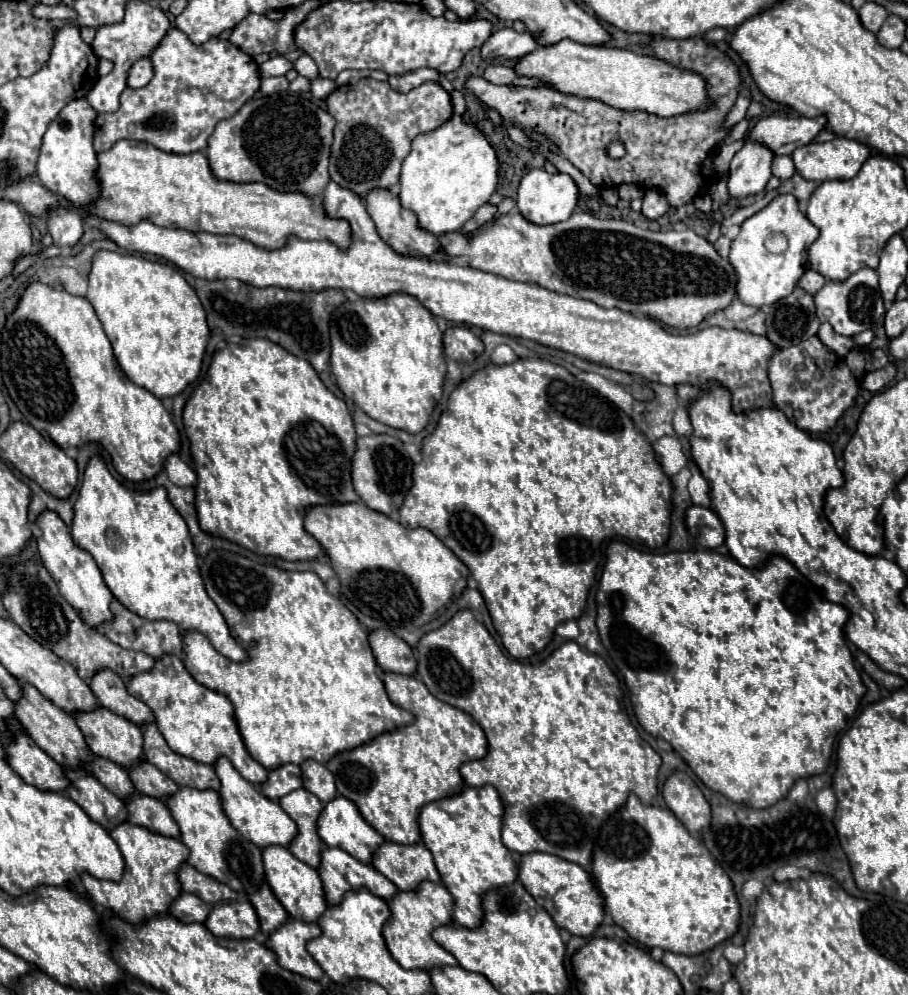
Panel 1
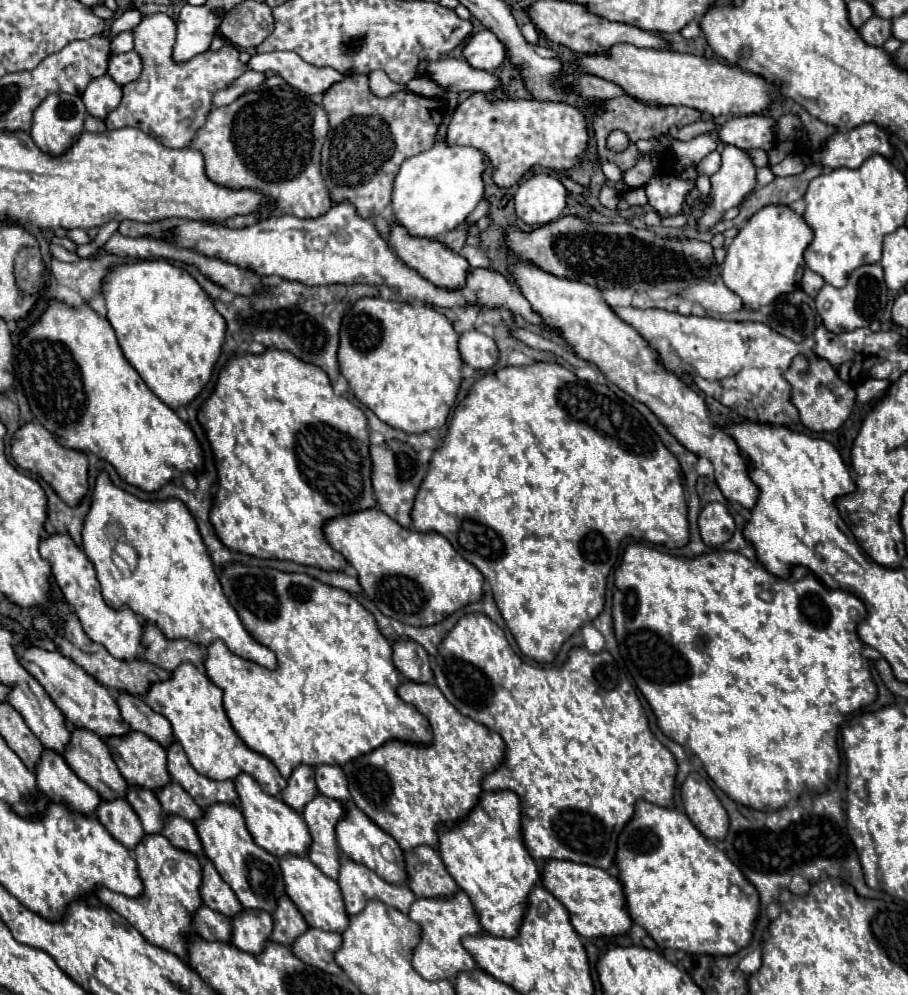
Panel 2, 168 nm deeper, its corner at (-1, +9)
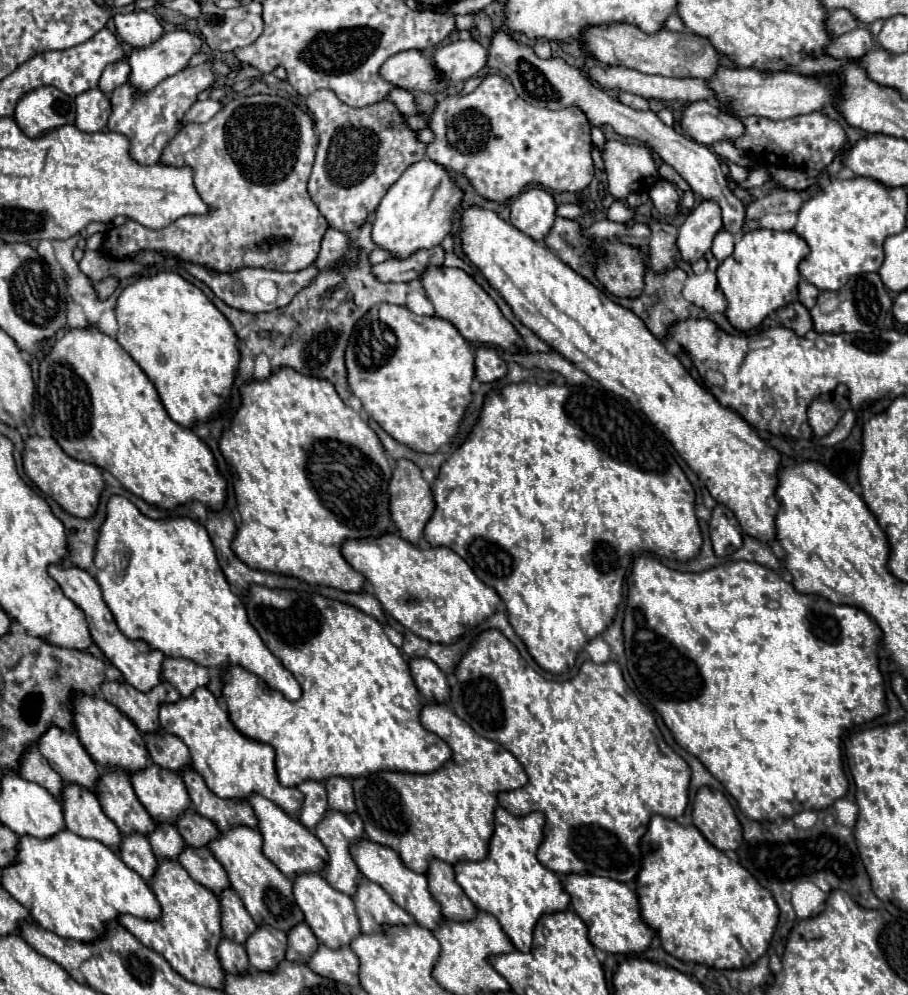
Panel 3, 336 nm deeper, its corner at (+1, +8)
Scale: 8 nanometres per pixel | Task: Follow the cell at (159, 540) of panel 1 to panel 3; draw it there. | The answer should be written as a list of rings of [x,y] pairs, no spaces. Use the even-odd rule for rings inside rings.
[[[113,495],[107,501],[105,521],[99,527],[93,567],[97,569],[95,577],[101,585],[105,603],[111,609],[119,629],[129,639],[143,639],[153,649],[163,651],[167,657],[193,659],[195,663],[201,663],[205,667],[225,669],[229,665],[241,665],[247,671],[259,675],[269,687],[281,691],[291,701],[301,695],[301,687],[295,677],[265,647],[265,643],[249,623],[241,599],[231,593],[225,575],[221,575],[221,567],[217,567],[213,545],[209,543],[209,535],[201,523],[189,517],[149,519],[129,499]],[[127,551],[131,551],[131,561],[129,567],[123,569]]]

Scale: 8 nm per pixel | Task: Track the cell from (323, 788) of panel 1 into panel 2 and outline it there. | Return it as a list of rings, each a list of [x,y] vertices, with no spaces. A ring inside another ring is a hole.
[[[317,766],[315,768],[315,780],[317,788],[323,796],[329,796],[333,800],[347,802],[351,800],[349,788],[347,788],[347,778],[339,766]]]

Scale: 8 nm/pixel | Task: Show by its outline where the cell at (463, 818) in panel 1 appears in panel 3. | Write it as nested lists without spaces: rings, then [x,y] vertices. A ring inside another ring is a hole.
[[[503,807],[495,809],[495,829],[493,835],[489,839],[489,849],[487,849],[487,857],[481,861],[467,861],[461,859],[453,865],[455,869],[455,879],[457,883],[463,887],[463,891],[467,893],[467,897],[473,901],[475,907],[491,913],[497,917],[501,929],[505,931],[505,935],[509,937],[509,941],[515,945],[517,951],[527,953],[531,949],[531,941],[533,941],[533,927],[537,923],[537,919],[543,913],[553,913],[553,911],[563,911],[569,909],[569,895],[565,893],[563,885],[561,885],[561,877],[553,871],[549,871],[547,867],[543,867],[537,861],[537,847],[543,839],[541,829],[543,829],[543,815],[539,811],[531,811],[529,815],[523,817],[515,817],[509,811],[505,811]]]

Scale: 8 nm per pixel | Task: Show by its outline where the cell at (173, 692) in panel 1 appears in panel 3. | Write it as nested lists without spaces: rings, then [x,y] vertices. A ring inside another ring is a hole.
[[[199,687],[189,697],[181,697],[175,703],[161,705],[159,723],[163,731],[175,733],[183,739],[183,743],[189,747],[193,769],[205,779],[207,787],[215,795],[223,799],[247,799],[253,791],[279,805],[283,811],[297,815],[297,807],[301,807],[301,791],[283,787],[277,781],[273,747],[243,737],[207,687]]]

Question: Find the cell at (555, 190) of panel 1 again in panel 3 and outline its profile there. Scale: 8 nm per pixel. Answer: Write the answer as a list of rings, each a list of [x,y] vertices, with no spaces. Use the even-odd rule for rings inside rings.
[[[541,187],[523,191],[511,205],[511,225],[535,241],[543,241],[557,217],[557,205],[551,193]]]

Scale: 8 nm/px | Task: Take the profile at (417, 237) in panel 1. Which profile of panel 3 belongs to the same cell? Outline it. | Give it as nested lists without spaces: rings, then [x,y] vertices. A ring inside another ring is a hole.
[[[427,265],[425,271],[419,275],[419,281],[429,297],[429,301],[435,307],[435,315],[449,321],[457,327],[457,331],[471,341],[481,343],[493,343],[497,347],[503,347],[505,351],[515,351],[515,341],[519,339],[513,325],[501,315],[495,301],[481,289],[481,285],[467,275],[463,269],[457,267],[433,267]]]

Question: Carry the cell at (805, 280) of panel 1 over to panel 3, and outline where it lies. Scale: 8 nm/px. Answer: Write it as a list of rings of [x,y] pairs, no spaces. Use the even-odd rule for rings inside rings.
[[[805,279],[799,281],[799,301],[801,301],[807,309],[811,309],[811,307],[815,305],[817,295],[819,295],[819,289],[817,289],[815,285],[811,285],[811,283],[805,281]]]

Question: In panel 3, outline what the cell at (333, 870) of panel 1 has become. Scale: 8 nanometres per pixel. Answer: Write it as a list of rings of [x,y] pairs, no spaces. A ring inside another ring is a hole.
[[[365,877],[359,879],[353,903],[357,909],[357,919],[361,925],[361,931],[373,931],[377,923],[413,923],[413,915],[409,915],[405,909],[401,909],[385,891],[381,885],[367,881]]]

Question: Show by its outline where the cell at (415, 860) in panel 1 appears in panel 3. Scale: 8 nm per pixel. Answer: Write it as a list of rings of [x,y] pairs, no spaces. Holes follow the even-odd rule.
[[[431,859],[425,875],[429,881],[429,893],[439,903],[441,913],[447,919],[453,919],[453,921],[473,919],[475,905],[469,901],[469,897],[455,881],[455,873],[449,863],[441,859]]]

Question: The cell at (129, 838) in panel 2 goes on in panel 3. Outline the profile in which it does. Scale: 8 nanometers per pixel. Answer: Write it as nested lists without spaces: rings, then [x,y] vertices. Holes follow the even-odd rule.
[[[131,833],[129,837],[123,835],[119,843],[119,855],[127,867],[137,871],[145,881],[151,879],[157,867],[157,859],[151,851],[151,845],[145,835],[141,833]]]

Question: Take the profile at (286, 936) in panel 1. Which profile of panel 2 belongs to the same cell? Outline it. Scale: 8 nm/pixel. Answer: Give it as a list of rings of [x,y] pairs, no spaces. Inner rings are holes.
[[[309,928],[293,942],[293,954],[305,964],[325,970],[327,974],[343,976],[343,970],[339,970],[339,966],[335,964],[335,958],[331,958],[331,954],[339,950],[339,938],[341,934],[337,932]]]

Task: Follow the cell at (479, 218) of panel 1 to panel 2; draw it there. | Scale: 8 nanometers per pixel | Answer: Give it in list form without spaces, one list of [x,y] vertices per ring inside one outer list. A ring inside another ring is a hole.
[[[459,224],[457,228],[453,228],[451,232],[447,232],[445,236],[443,236],[443,246],[447,246],[449,250],[453,250],[453,252],[459,252],[461,248],[463,248],[463,244],[465,244],[465,224]]]

